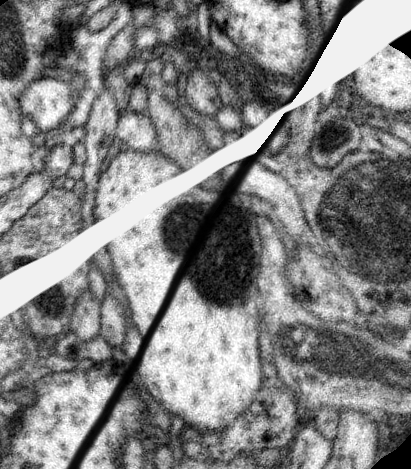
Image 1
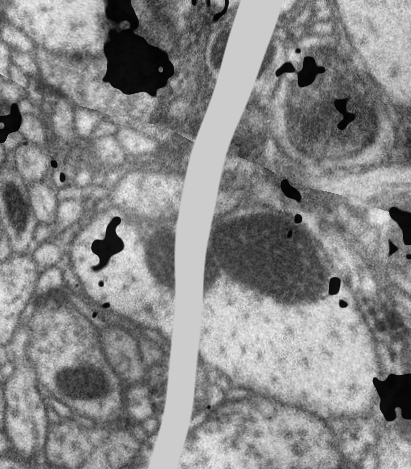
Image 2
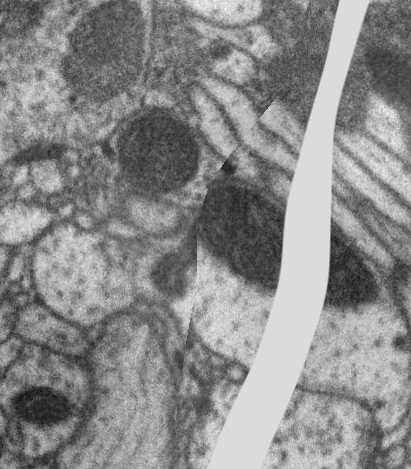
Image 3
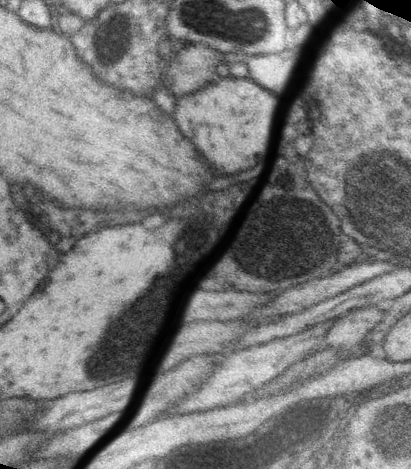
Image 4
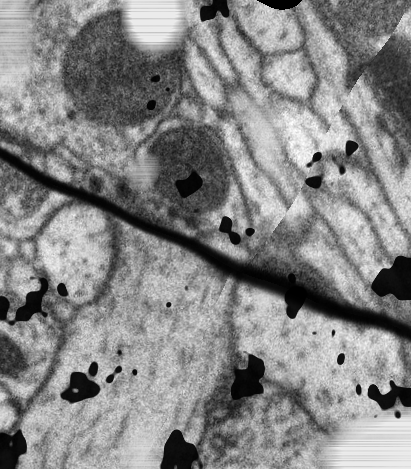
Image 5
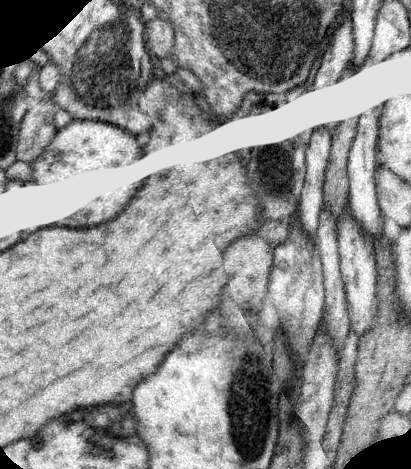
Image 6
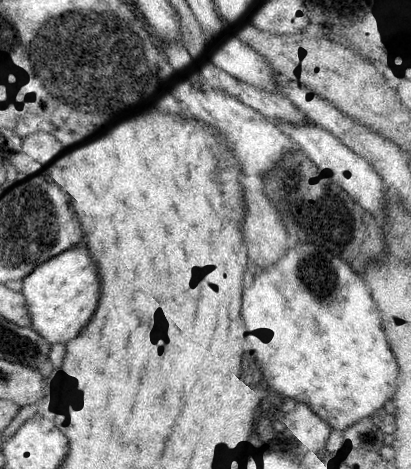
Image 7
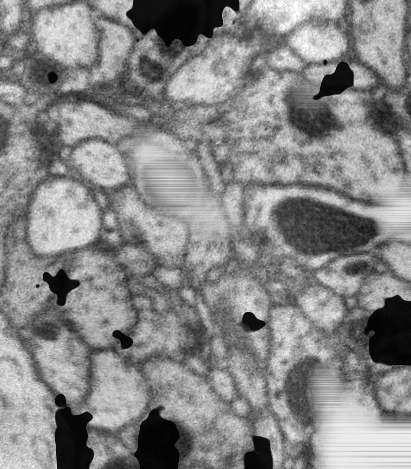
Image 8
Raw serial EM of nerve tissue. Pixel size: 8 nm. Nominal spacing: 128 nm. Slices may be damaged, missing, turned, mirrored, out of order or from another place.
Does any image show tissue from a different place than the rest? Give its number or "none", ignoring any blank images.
8

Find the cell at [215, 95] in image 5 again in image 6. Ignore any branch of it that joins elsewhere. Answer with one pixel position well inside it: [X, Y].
[338, 55]

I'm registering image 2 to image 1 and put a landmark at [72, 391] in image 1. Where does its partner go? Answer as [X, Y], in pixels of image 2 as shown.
[204, 457]

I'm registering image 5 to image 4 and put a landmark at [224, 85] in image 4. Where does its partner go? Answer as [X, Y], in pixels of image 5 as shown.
[49, 261]

